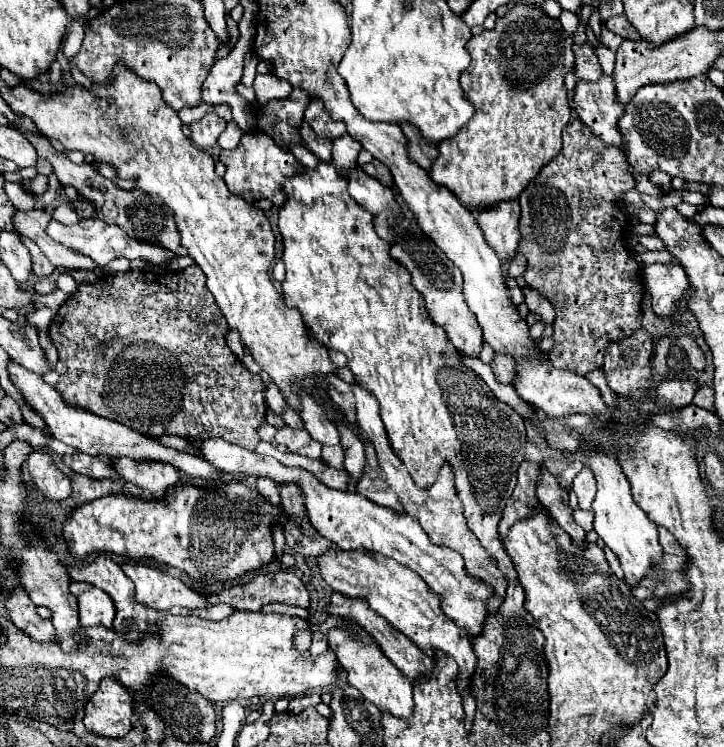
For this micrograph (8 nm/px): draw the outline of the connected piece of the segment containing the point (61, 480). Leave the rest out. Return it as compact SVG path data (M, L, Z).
M31 452L27 456L27 470L39 488L39 492L49 500L63 500L71 494L71 480L63 474L47 452Z

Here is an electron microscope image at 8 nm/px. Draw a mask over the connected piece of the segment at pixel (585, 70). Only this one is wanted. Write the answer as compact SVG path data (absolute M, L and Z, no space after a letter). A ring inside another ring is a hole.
M573 44L575 54L575 80L577 82L597 82L603 76L601 64L595 50L589 44Z

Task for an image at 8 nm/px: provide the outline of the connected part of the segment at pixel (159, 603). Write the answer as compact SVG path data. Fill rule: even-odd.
M121 564L121 570L127 574L127 578L135 584L135 598L137 602L165 612L173 606L185 606L185 608L205 608L209 602L203 602L203 596L187 588L181 580L147 568L145 564Z

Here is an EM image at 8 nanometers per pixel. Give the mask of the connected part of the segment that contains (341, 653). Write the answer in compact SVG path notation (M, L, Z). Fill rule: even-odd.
M343 618L341 626L335 626L327 634L329 648L335 652L337 662L345 668L347 680L355 686L369 702L373 702L381 712L391 712L393 716L407 718L413 710L413 684L405 674L381 652L379 644L351 618Z

